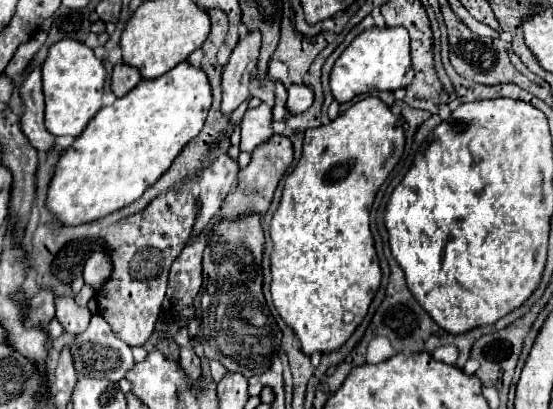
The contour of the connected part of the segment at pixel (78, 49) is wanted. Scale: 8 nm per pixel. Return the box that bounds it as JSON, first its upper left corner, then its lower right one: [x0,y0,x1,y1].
[43,40,107,138]

